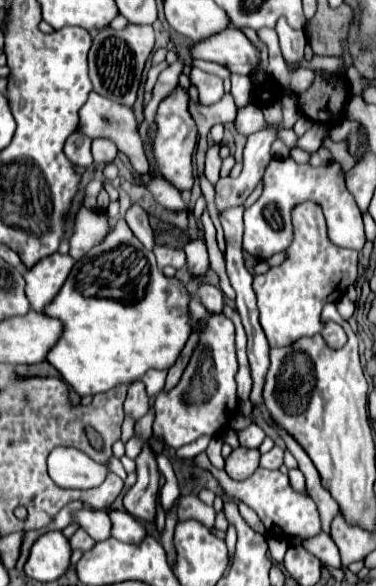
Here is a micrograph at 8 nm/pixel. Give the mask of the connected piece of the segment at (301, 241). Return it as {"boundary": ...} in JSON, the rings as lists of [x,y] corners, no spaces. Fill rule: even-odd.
{"boundary":[[[314,201],[300,203],[292,211],[294,237],[286,249],[286,259],[278,267],[270,267],[268,273],[254,277],[254,293],[260,309],[260,325],[266,333],[270,347],[290,345],[294,339],[322,333],[330,347],[342,347],[346,343],[344,331],[334,323],[320,319],[322,307],[328,301],[340,299],[340,281],[356,281],[358,277],[358,251],[344,249],[330,243],[326,233],[326,221],[322,207]]]}

